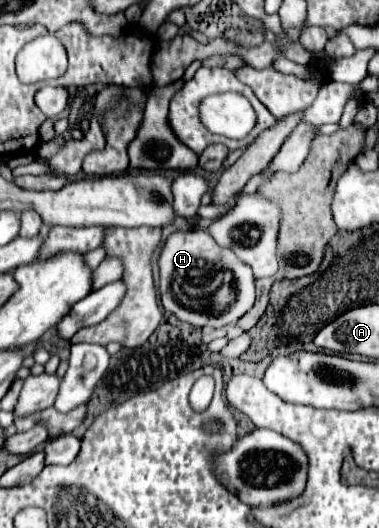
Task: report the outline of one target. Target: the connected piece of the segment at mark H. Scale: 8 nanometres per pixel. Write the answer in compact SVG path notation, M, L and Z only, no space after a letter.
M208 231L172 233L160 253L160 293L166 311L192 327L224 327L236 323L250 311L256 299L254 273L250 265L242 263L234 251L214 243Z

